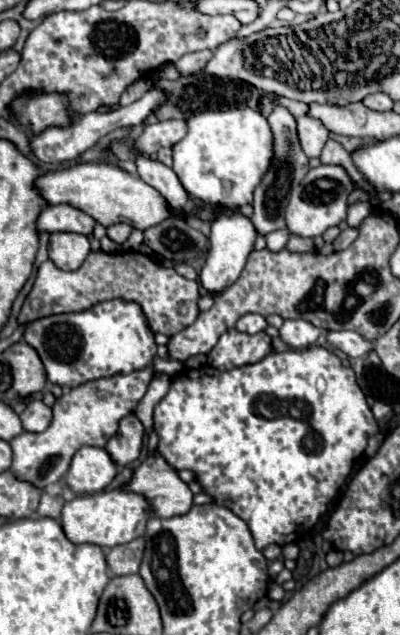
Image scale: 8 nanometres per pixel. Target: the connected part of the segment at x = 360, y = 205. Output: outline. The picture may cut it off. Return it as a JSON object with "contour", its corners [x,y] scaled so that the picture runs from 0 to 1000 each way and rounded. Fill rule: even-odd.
{"contour":[[[890,318],[870,328],[870,356],[875,359],[895,359],[900,350],[930,334],[930,321],[925,318]]]}

